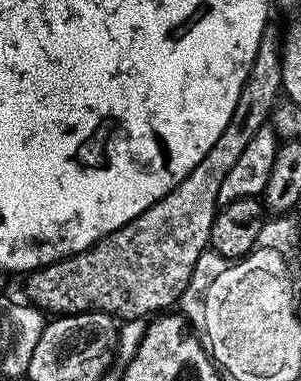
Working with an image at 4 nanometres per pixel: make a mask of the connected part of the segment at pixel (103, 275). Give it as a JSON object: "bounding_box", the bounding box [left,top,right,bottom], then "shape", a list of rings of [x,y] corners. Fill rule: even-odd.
{"bounding_box":[26,26,283,322],"shape":[[[269,26],[263,31],[257,54],[253,58],[253,66],[249,66],[249,74],[245,78],[245,86],[241,86],[241,94],[237,94],[233,118],[229,118],[229,126],[221,130],[221,138],[213,142],[213,150],[209,150],[209,154],[205,154],[205,158],[197,162],[195,169],[175,189],[165,194],[165,198],[161,198],[153,206],[149,206],[149,210],[142,212],[136,220],[118,228],[116,232],[98,240],[92,248],[87,248],[76,256],[66,256],[64,260],[35,269],[26,277],[26,299],[44,314],[76,316],[78,312],[110,312],[123,322],[151,318],[174,309],[171,307],[182,301],[185,286],[189,286],[196,279],[193,266],[197,266],[197,258],[201,258],[201,254],[208,251],[213,218],[220,207],[217,202],[217,190],[221,190],[221,181],[229,175],[229,169],[245,151],[245,146],[253,139],[253,134],[257,134],[257,130],[261,130],[270,121],[271,113],[280,101],[283,92],[282,65],[281,32],[278,32],[275,26]]]}

